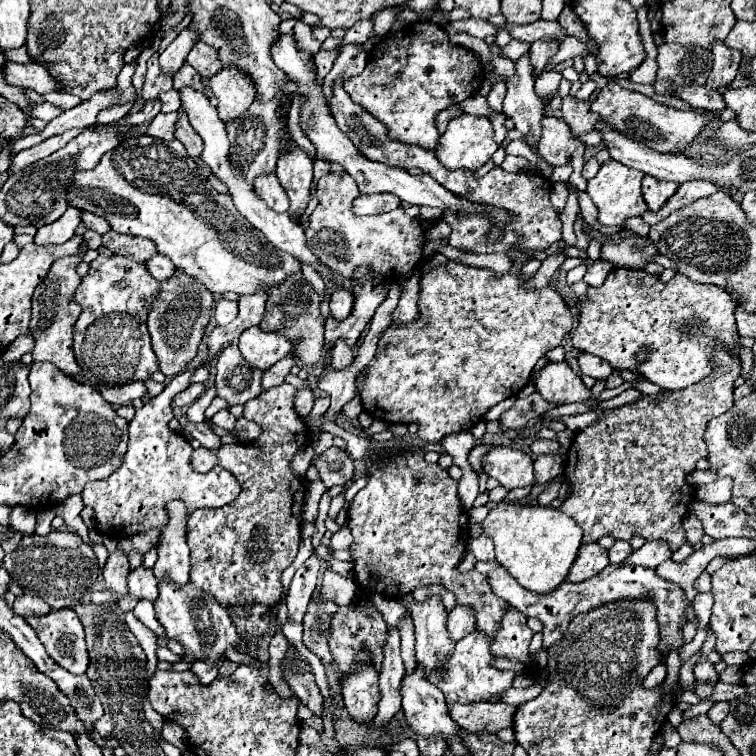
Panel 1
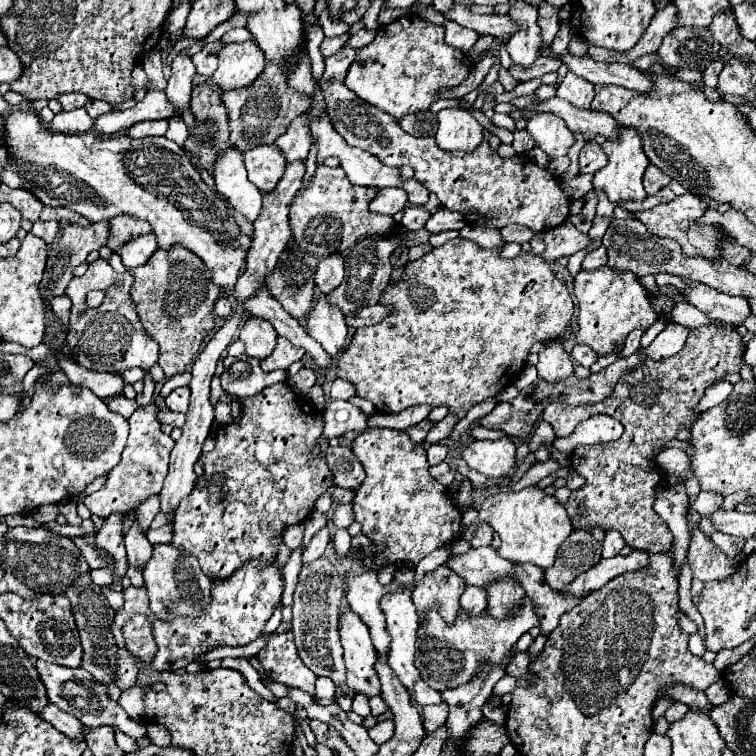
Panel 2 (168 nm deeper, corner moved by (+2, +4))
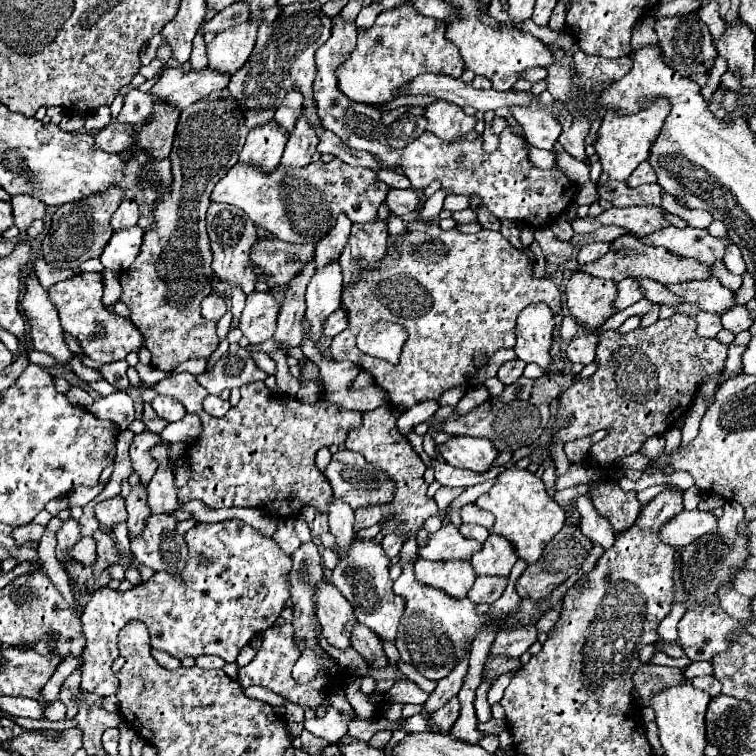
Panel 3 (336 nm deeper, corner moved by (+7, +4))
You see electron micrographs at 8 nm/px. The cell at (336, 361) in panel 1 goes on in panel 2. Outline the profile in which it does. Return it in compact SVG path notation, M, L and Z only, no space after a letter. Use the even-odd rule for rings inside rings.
M318 298L308 316L308 334L332 356L340 356L346 346L348 326L338 308L328 306L324 298Z

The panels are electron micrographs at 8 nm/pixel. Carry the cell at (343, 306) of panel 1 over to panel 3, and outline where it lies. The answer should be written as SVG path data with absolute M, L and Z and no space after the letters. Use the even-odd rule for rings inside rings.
M341 212L337 216L335 226L329 230L327 236L323 236L317 244L315 244L315 266L321 268L333 260L339 258L341 248L347 244L349 234L351 234L351 220Z

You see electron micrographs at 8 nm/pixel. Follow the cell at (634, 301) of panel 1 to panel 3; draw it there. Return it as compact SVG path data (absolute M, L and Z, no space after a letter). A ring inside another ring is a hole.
M575 272L565 286L565 306L569 308L571 316L577 322L583 322L589 330L597 330L615 314L615 296L615 282L601 280L585 272Z

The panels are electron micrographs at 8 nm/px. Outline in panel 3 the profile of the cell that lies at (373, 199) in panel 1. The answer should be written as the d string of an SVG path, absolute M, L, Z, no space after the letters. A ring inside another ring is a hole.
M413 188L391 190L387 194L387 206L391 208L391 212L397 212L397 216L403 216L403 214L411 214L411 212L419 210L421 198Z

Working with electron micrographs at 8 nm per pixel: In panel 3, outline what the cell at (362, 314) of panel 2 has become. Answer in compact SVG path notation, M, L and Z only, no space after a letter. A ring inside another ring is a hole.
M339 308L335 310L327 320L325 320L325 326L323 326L323 336L327 338L335 338L339 332L343 332L347 328L347 316L345 316L345 310Z

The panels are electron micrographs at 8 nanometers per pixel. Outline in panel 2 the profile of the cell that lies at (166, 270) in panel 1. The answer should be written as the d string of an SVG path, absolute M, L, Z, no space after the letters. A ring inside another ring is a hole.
M146 234L146 236L138 236L138 238L130 240L130 244L126 244L122 250L118 250L118 254L126 268L136 268L136 266L146 264L146 260L150 260L150 256L156 250L158 250L156 236Z

